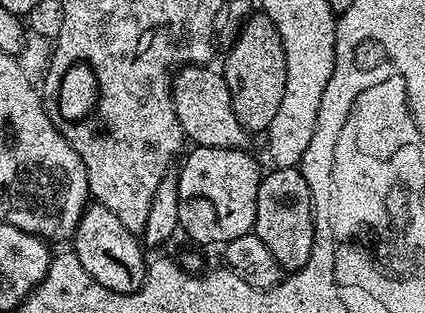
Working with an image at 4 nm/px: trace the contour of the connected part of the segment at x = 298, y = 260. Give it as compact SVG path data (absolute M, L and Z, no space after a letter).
M273 167L270 172L259 185L252 234L257 235L267 249L271 249L282 272L292 273L303 269L303 265L307 265L307 257L311 257L313 198L303 173L297 167Z

